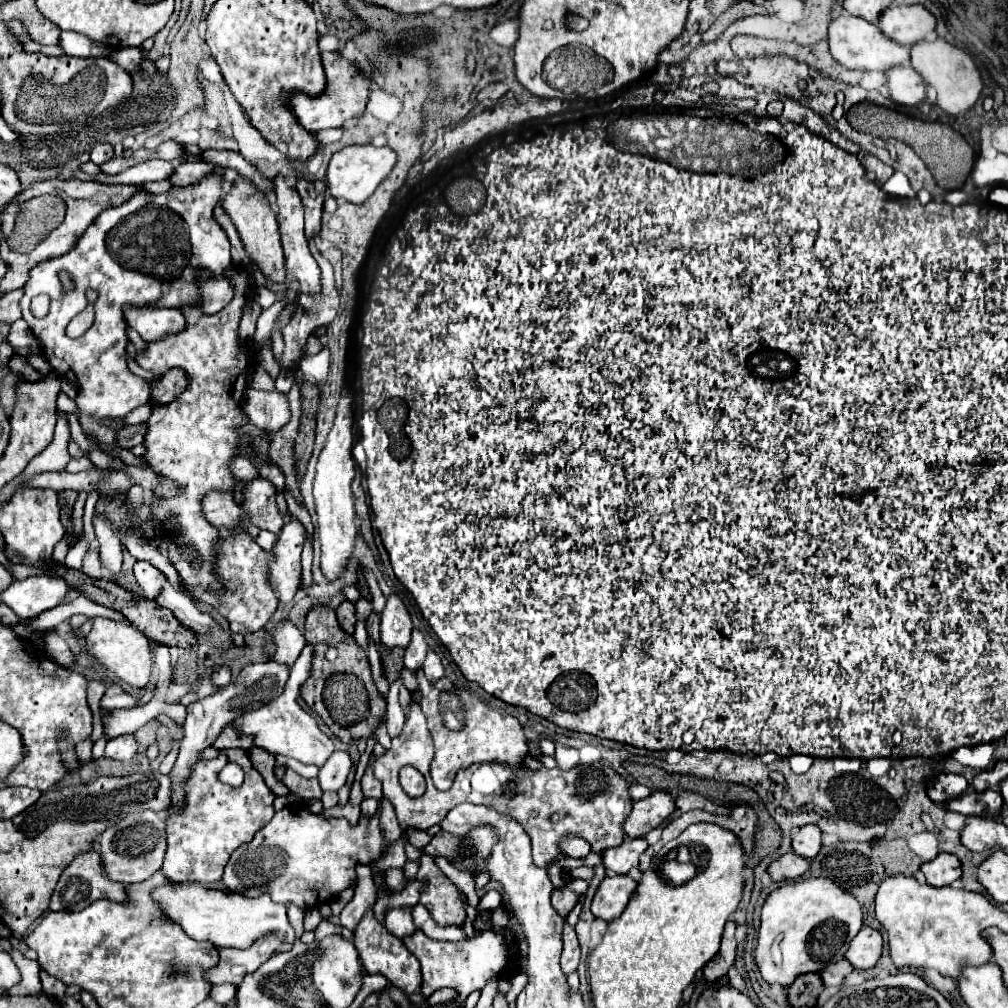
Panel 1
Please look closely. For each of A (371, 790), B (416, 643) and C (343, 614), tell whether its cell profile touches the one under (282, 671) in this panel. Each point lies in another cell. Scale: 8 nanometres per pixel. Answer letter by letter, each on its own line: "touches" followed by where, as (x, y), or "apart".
A: apart
B: apart
C: apart

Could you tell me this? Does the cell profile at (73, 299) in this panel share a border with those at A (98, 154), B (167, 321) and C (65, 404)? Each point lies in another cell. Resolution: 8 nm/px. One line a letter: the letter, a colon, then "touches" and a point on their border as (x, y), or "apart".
A: apart
B: touches (146, 307)
C: touches (77, 407)

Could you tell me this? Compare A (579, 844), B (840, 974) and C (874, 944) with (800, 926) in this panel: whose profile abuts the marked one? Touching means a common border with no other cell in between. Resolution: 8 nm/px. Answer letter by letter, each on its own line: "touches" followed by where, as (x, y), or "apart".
A: apart
B: touches (831, 963)
C: touches (852, 940)

